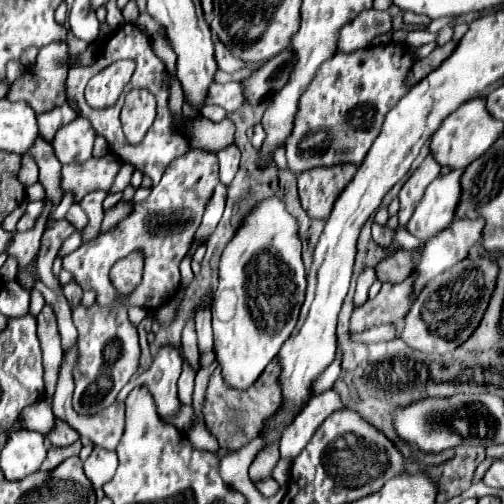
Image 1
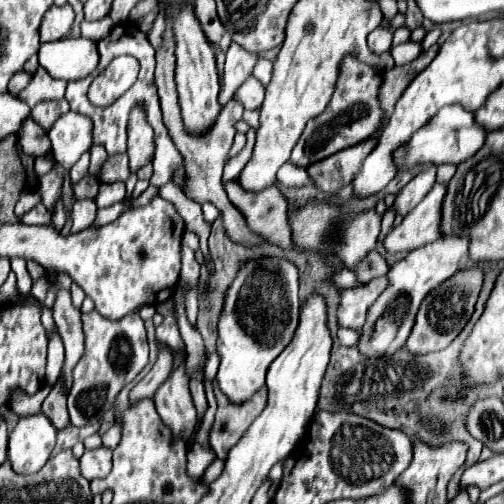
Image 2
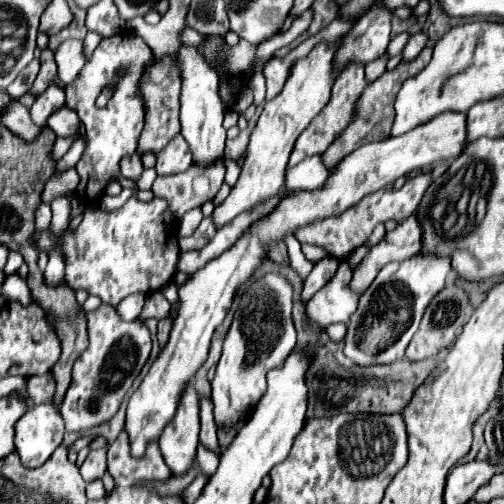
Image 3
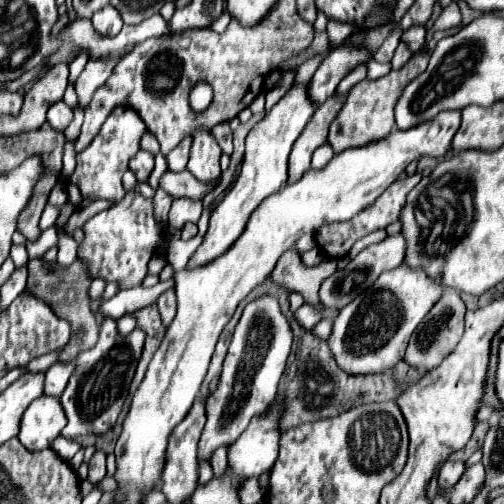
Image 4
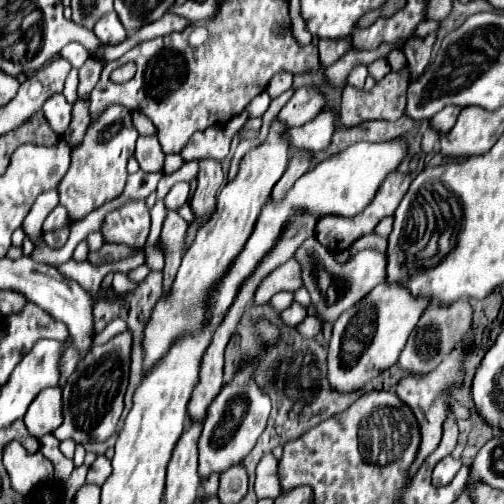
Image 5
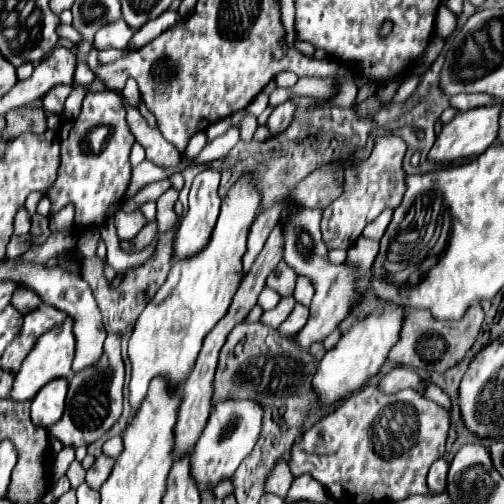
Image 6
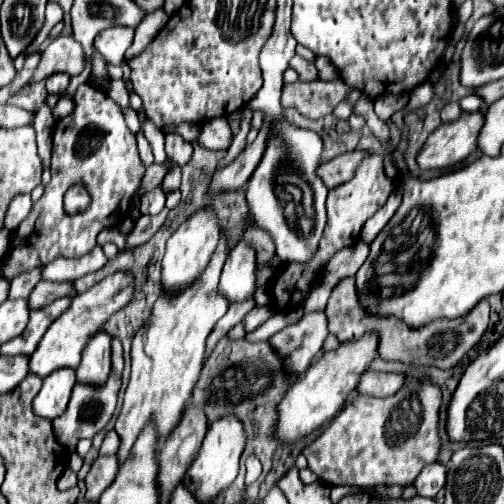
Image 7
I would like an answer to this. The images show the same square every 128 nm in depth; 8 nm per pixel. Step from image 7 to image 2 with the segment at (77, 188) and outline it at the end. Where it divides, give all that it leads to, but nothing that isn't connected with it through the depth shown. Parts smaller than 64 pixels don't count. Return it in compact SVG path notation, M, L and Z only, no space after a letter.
M38 204L22 216L22 222L24 224L52 224L52 214L46 210L44 204Z

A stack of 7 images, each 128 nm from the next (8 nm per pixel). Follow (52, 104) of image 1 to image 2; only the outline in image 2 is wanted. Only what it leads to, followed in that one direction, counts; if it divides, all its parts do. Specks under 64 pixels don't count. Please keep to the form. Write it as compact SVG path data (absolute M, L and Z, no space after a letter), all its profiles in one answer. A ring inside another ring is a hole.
M70 4L64 6L52 6L40 24L40 40L50 42L50 40L60 40L66 36L72 28L74 22L74 10ZM38 68L30 80L30 84L18 94L20 100L24 100L30 108L34 108L42 100L60 100L64 98L66 82L52 80L50 74L44 68Z

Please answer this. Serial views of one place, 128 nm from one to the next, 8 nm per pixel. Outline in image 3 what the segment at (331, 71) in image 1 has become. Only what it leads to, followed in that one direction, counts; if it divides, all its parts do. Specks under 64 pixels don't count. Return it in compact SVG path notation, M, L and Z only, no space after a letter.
M350 64L334 82L332 86L332 96L330 96L330 102L322 108L322 112L308 124L308 128L300 134L300 138L296 140L296 146L292 150L292 156L290 156L290 166L296 166L298 162L302 162L304 158L308 156L314 156L314 154L320 154L324 152L332 142L334 138L338 136L338 132L344 132L344 128L348 126L348 120L352 118L352 112L354 112L354 104L360 96L360 92L366 88L366 80L364 80L364 66L360 64Z

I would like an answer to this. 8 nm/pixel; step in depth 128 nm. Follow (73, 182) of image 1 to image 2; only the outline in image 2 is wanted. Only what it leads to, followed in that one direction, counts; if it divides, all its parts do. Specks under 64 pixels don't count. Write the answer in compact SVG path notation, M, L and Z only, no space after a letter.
M116 154L112 158L106 160L104 168L102 168L102 174L100 174L100 180L128 180L130 178L130 166L128 166L128 154Z

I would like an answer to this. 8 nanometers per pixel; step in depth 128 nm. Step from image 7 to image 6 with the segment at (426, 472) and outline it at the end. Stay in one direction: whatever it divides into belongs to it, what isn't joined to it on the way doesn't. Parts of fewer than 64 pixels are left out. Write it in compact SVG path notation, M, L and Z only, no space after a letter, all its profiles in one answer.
M444 458L436 460L430 466L428 476L426 476L426 484L432 494L442 494L446 490L446 472L448 472L448 462Z

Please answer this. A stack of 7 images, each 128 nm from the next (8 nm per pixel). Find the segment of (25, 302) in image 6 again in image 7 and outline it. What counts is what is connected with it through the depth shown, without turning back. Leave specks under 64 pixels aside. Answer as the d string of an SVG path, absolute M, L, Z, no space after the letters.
M42 280L42 284L36 286L34 292L28 296L28 302L30 302L30 308L40 308L40 306L46 306L46 304L54 302L56 298L62 298L62 296L76 296L74 282Z

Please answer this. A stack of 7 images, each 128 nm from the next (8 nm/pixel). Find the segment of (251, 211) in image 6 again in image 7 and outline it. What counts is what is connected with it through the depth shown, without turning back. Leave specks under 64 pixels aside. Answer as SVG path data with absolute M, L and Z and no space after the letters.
M220 238L220 244L216 248L216 254L212 256L206 272L202 274L200 280L196 280L188 290L184 290L184 294L178 296L166 296L162 294L154 306L152 306L152 314L146 322L146 326L134 336L132 342L132 374L130 374L130 382L126 386L126 394L124 394L124 404L122 410L118 414L116 420L116 434L120 436L120 448L118 448L118 464L124 464L124 460L130 454L130 448L134 446L138 434L148 426L154 424L158 438L166 440L168 434L178 426L182 412L186 408L186 402L192 396L192 388L200 376L202 370L202 362L204 362L204 354L206 354L206 338L210 336L214 324L226 314L228 310L228 300L224 296L218 294L218 278L222 272L226 260L226 240Z

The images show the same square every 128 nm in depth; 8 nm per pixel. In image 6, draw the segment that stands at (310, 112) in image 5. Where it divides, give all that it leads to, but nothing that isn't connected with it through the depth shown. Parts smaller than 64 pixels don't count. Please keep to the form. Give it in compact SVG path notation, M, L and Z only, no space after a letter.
M288 100L288 102L282 102L280 106L276 106L272 110L272 114L268 116L268 122L266 122L266 128L270 130L270 138L274 138L276 134L280 134L282 130L286 130L286 126L292 122L292 116L294 116L294 102Z

